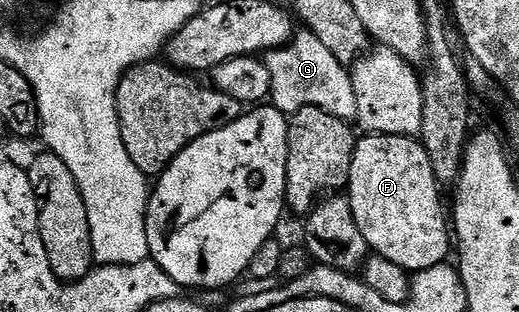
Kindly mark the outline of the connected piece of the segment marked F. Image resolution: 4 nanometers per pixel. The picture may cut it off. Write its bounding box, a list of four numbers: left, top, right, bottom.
[348,135,452,275]

